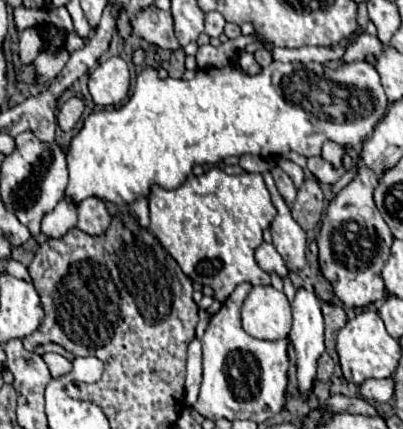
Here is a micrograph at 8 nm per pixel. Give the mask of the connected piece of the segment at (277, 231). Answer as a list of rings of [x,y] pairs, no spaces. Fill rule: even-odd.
[[[264,173],[264,181],[272,195],[272,203],[278,209],[272,221],[272,245],[282,255],[288,271],[298,271],[306,265],[306,233],[292,219],[290,209],[284,203],[284,199],[278,195],[278,189],[270,173]]]

